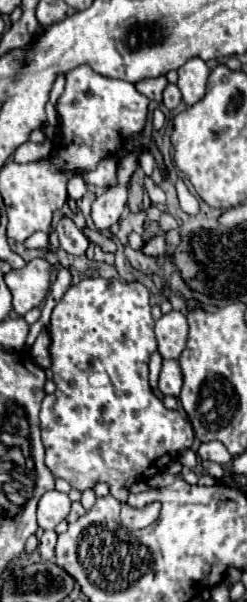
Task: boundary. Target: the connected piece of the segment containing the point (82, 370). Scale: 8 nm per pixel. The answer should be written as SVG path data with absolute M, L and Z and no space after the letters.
M87 278L73 284L65 296L57 302L51 314L51 370L57 390L47 394L41 404L41 434L45 446L45 464L55 478L67 480L77 490L93 488L97 482L107 482L111 494L123 502L121 522L129 530L141 530L153 524L161 512L159 504L145 508L129 508L125 498L131 484L143 478L155 476L171 460L193 444L191 424L177 412L167 410L163 402L153 394L147 380L147 362L151 352L157 350L153 336L155 320L151 318L149 292L139 282L121 282L117 278Z

